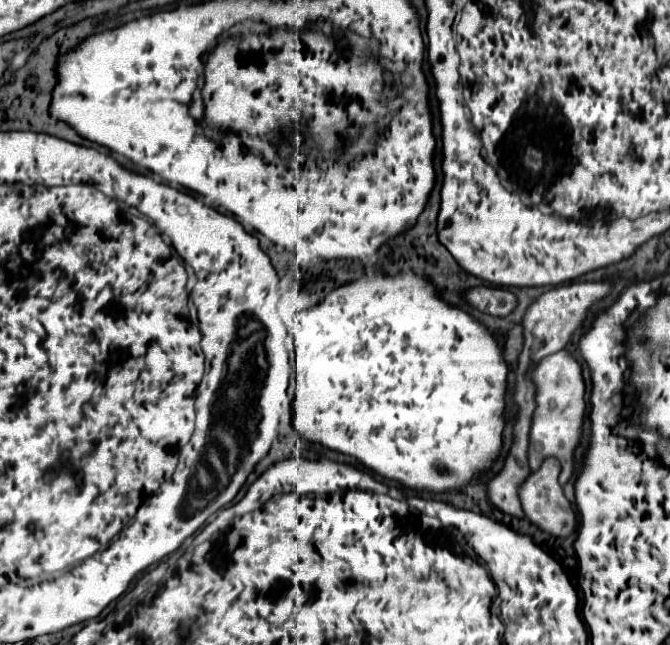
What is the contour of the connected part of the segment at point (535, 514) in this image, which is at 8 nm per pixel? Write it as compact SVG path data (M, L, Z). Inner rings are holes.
M547 457L543 461L541 469L535 471L535 473L531 473L527 477L525 485L521 485L521 503L523 503L525 515L529 517L531 523L535 523L539 529L551 533L553 537L567 539L575 531L575 527L577 527L577 515L575 515L571 503L567 501L567 497L563 493L563 487L557 481L559 471L561 471L559 461L555 457Z

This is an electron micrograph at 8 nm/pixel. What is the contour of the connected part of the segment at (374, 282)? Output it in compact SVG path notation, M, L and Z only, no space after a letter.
M377 269L365 271L359 279L345 283L333 291L329 291L323 301L301 316L301 335L297 339L297 361L295 361L295 401L293 401L293 425L297 433L311 441L319 443L331 451L339 451L343 455L351 455L359 459L365 467L379 473L385 479L393 479L407 489L413 491L429 491L429 493L445 493L445 491L463 491L477 477L487 473L503 447L503 429L507 423L505 417L505 391L507 391L507 373L509 367L503 359L503 349L497 337L479 323L467 311L445 303L439 297L439 291L433 283L421 273L397 273L385 275Z

